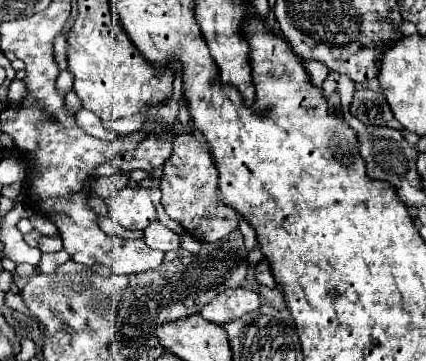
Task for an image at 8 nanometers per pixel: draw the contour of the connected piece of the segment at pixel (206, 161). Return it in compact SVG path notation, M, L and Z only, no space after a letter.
M180 135L172 139L172 155L164 163L160 179L162 205L170 219L178 221L186 233L202 243L212 243L238 229L238 215L234 209L218 201L218 171L204 143L194 135Z

